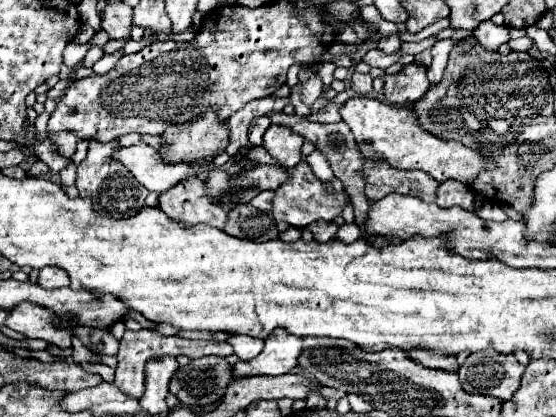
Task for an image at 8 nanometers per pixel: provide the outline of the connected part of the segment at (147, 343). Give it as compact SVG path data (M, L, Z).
M125 330L121 338L121 348L117 352L117 368L115 368L115 386L131 396L131 398L141 398L145 394L145 364L147 360L155 356L189 356L189 358L201 358L201 356L229 356L233 354L231 346L227 342L213 342L213 340L183 340L177 336L161 336L153 330Z

